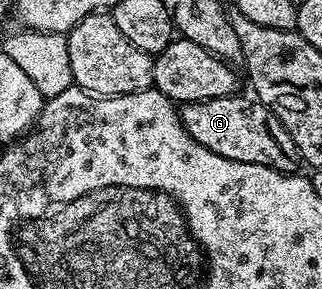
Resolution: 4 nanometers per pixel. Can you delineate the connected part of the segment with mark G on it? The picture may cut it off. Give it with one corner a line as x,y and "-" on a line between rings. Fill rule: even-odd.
242,94
226,95
209,101
184,103
178,108
179,119
185,133
229,161
241,161
249,165
265,165
286,175
298,172
301,167
299,150
289,137
289,129
261,102
254,98
242,99

